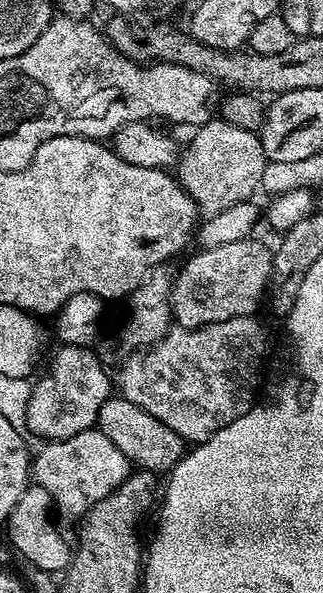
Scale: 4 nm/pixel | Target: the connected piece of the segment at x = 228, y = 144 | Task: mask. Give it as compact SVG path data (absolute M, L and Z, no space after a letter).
M216 116L195 127L193 134L196 135L189 140L188 147L183 147L174 174L180 187L196 201L201 215L211 216L226 208L234 208L234 204L249 201L252 193L261 189L266 159L259 133L236 128Z

